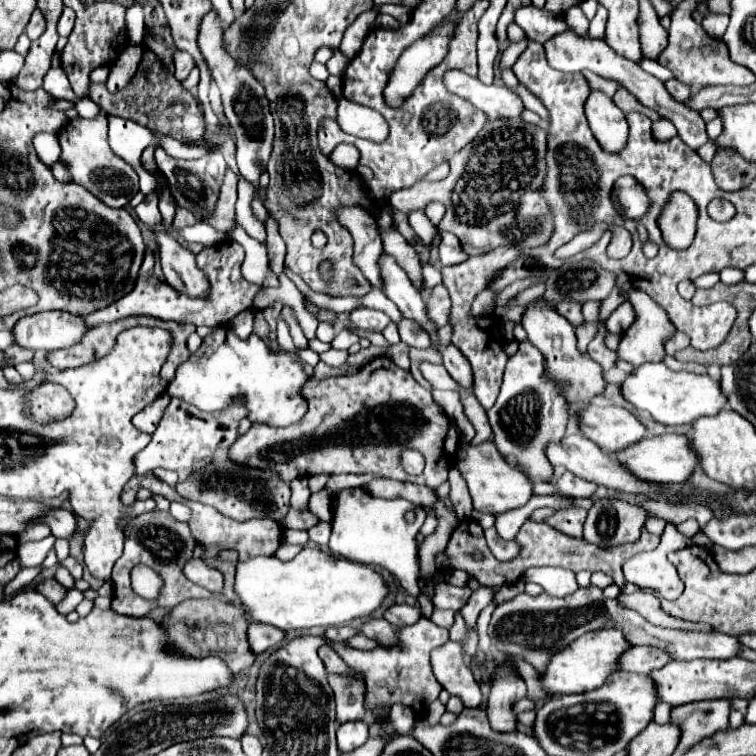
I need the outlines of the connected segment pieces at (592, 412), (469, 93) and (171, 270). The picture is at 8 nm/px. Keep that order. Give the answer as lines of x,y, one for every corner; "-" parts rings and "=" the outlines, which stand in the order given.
591,404
583,412
579,426
579,430
607,454
625,450
647,434
647,428
621,406
=
449,70
445,74
445,86
457,96
469,100
483,110
489,118
519,118
525,110
521,98
505,86
485,86
479,78
473,78
461,70
=
163,222
153,228
153,234
159,244
159,260
167,284
179,292
187,292
189,296
205,296
209,292
209,282
197,268
195,254
181,246
175,234
169,232

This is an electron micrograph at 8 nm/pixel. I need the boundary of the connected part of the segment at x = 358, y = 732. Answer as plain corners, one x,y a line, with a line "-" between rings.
369,720
345,722
337,728
337,746
341,752
351,752
369,738

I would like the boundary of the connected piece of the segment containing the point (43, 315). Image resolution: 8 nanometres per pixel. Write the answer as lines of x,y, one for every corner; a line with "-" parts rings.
67,310
37,312
21,318
15,328
15,342
31,350
61,350
77,344
89,330
85,318

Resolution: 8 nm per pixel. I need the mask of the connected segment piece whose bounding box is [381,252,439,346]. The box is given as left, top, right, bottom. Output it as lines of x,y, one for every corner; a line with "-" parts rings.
387,252
381,254
381,282
385,282
385,286
381,286
385,296
391,302
395,302
395,306
401,310
401,314
405,318
411,318
417,324
421,324
433,338
431,346
439,346
437,326
427,316
425,300
423,300
421,292
411,284
405,270

